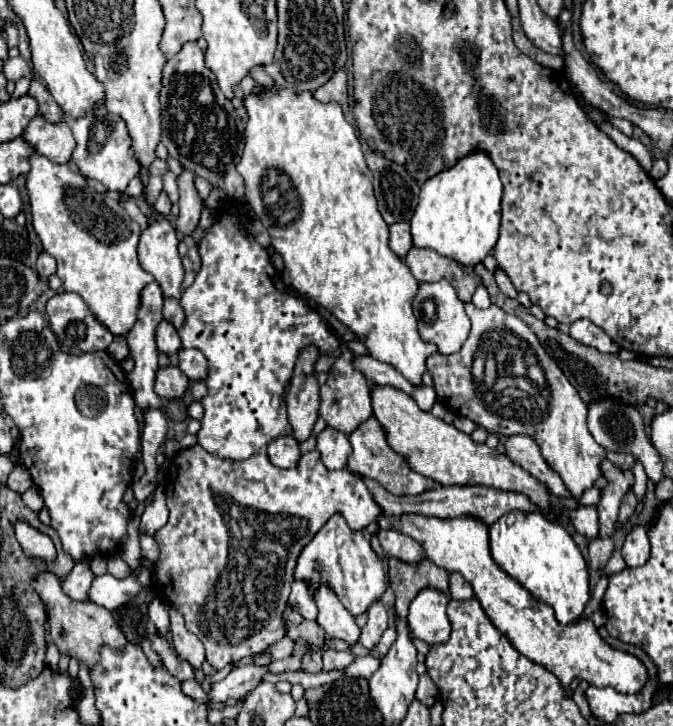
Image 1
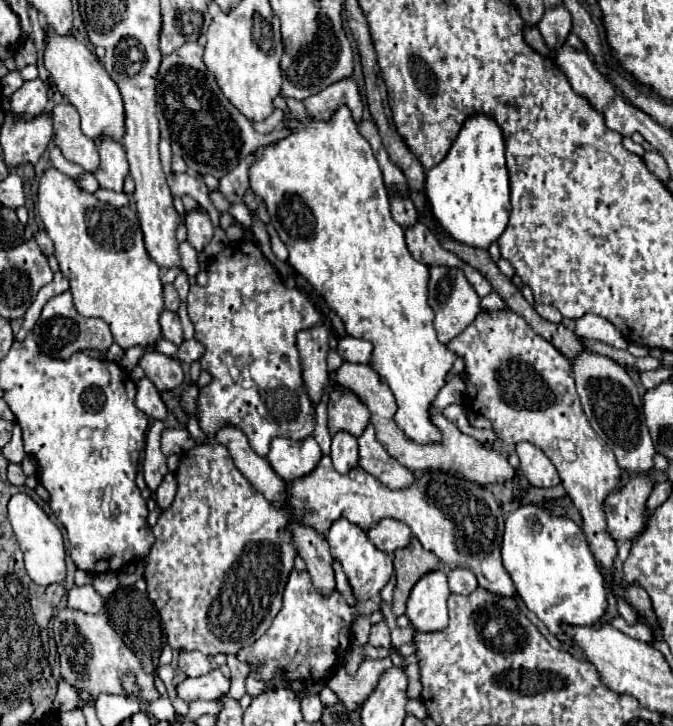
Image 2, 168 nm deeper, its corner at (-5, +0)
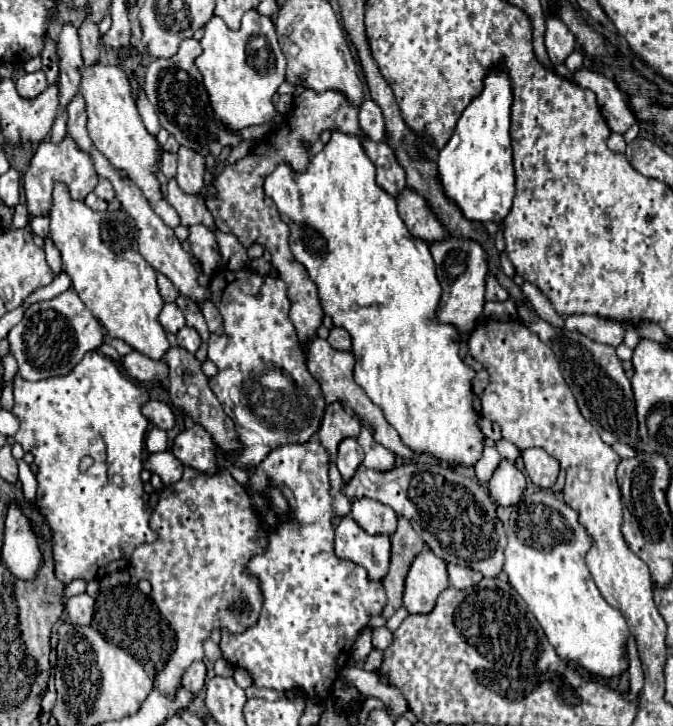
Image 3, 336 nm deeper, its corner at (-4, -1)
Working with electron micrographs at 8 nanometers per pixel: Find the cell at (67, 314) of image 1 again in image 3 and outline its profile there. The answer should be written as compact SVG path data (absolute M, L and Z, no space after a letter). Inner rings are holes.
M67 289L55 299L29 305L23 319L7 335L9 351L17 359L17 375L27 381L41 381L49 377L69 375L85 353L97 349L103 343L99 321L81 303L73 289Z

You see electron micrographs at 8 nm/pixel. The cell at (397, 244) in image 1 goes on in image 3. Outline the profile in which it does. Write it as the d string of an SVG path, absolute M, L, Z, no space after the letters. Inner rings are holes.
M363 135L363 149L365 155L371 159L371 163L377 167L377 183L381 189L385 189L389 195L397 195L401 189L405 189L405 171L399 165L395 151L387 145L387 141L371 141Z

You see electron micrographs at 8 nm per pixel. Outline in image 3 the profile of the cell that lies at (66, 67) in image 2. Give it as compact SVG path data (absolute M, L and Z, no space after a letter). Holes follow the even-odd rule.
M95 65L95 67L83 67L81 69L81 93L85 97L87 103L87 129L89 129L89 137L93 141L93 145L97 147L99 153L103 153L107 157L107 161L111 165L115 165L115 169L123 171L139 189L141 193L147 197L151 209L169 225L169 227L177 227L179 225L179 215L177 211L167 203L165 195L161 193L161 183L157 179L159 167L159 143L157 137L153 137L137 111L137 103L131 95L131 81L127 77L127 73L123 71L123 67L113 67L113 65Z

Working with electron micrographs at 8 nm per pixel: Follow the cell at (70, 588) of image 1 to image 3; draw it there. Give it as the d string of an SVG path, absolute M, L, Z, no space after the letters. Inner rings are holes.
M87 593L75 595L67 601L67 615L69 621L75 625L89 625L93 617L93 609L95 609L95 599Z

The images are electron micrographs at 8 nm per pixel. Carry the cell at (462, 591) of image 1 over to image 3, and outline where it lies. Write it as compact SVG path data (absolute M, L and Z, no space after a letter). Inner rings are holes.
M453 563L447 565L447 573L449 573L449 583L455 589L467 589L483 579L483 575L479 571L473 571L473 569L461 567L461 565L453 565Z

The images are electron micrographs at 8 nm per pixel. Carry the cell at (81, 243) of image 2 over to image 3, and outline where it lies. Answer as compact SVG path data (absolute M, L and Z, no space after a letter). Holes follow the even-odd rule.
M55 183L49 219L51 237L63 257L63 269L69 273L73 289L85 307L109 329L111 337L123 339L151 359L161 359L169 349L167 333L157 319L163 299L157 289L155 269L139 253L133 253L135 221L121 209L105 213L89 209L83 201L71 199L63 183ZM121 241L127 241L127 245L121 245ZM129 251L133 259L127 257Z

